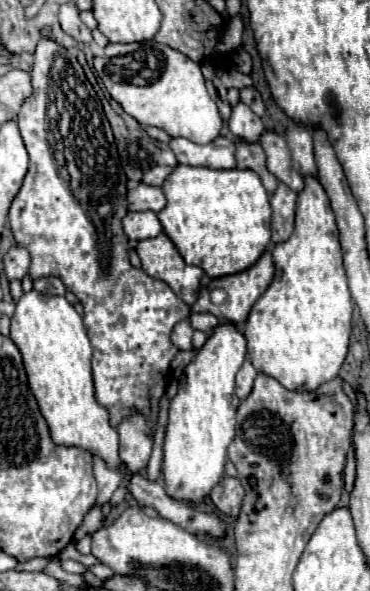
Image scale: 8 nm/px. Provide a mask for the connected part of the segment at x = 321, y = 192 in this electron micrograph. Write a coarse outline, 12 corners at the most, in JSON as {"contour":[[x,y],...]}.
{"contour":[[305,177],[245,323],[291,391],[337,377],[353,299],[335,213]]}

